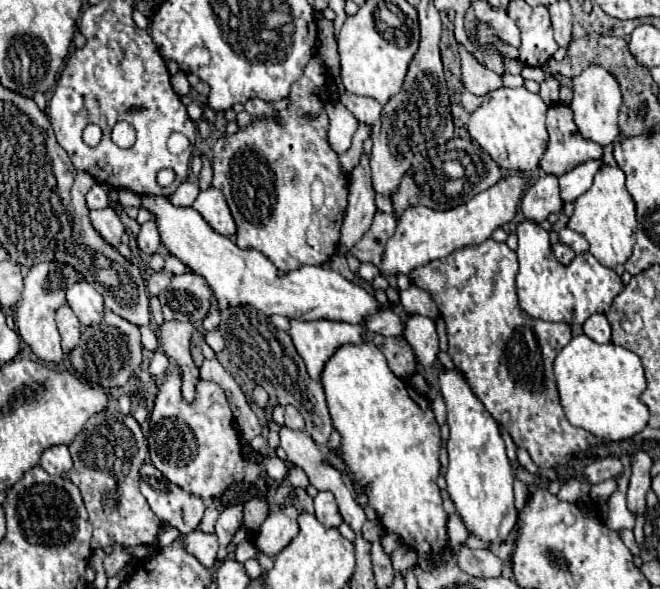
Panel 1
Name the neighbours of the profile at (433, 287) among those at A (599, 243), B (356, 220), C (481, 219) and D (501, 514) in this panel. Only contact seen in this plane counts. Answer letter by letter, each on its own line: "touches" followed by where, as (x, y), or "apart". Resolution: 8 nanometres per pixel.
A: apart
B: apart
C: touches (448, 255)
D: touches (478, 398)

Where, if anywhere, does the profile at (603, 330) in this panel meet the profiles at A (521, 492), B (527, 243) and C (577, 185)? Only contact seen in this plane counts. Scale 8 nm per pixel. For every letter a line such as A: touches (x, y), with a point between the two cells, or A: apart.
A: apart
B: touches (590, 316)
C: apart

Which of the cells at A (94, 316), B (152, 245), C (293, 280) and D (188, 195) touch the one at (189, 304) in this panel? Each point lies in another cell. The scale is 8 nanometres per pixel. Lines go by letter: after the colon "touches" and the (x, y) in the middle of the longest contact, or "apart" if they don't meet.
A: apart
B: apart
C: touches (204, 280)
D: apart

